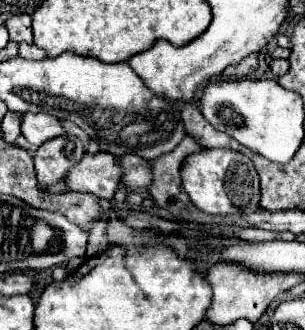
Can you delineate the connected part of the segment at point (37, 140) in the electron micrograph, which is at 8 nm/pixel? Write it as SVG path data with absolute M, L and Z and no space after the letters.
M26 112L22 118L22 134L26 136L28 142L40 146L56 136L64 136L66 130L56 116Z

